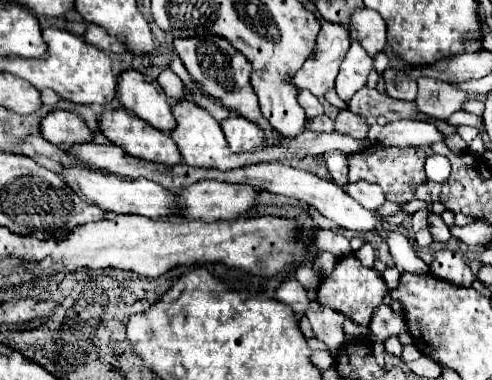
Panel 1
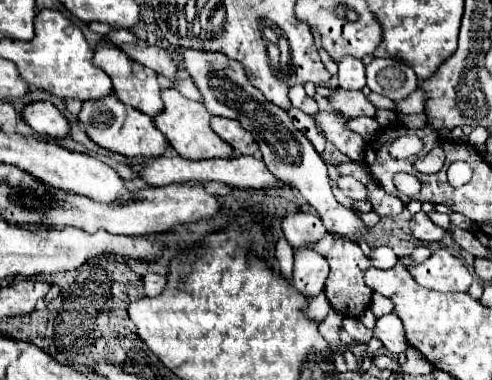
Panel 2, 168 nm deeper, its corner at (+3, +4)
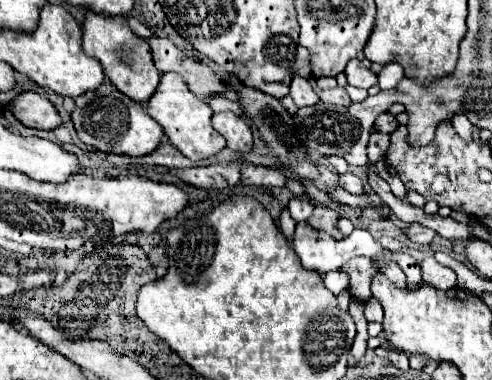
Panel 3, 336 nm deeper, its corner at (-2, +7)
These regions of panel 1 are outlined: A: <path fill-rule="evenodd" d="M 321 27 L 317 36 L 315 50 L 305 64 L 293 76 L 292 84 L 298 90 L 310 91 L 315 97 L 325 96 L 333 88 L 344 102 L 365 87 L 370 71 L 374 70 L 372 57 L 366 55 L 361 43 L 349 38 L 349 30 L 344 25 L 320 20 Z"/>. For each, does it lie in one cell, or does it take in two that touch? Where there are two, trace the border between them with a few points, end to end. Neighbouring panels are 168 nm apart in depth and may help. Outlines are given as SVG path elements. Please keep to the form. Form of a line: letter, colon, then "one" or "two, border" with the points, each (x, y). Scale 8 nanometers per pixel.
A: two, border (351, 43), (341, 59), (333, 84), (334, 87)

